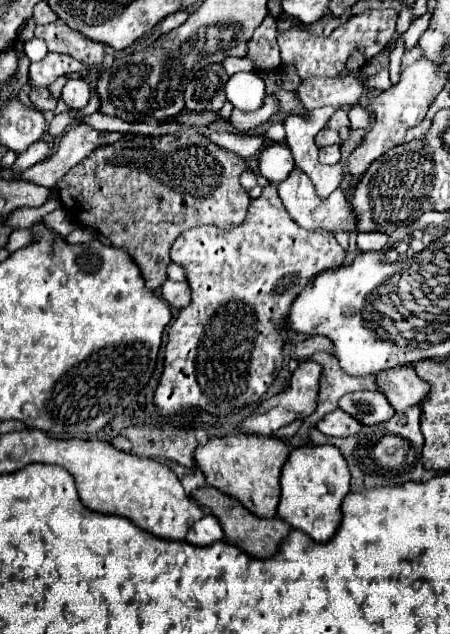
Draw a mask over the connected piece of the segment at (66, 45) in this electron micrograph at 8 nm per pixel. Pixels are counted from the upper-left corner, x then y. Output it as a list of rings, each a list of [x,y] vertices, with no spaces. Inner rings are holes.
[[[60,20],[46,26],[36,26],[34,36],[46,40],[50,52],[72,56],[88,68],[100,66],[104,62],[104,44],[92,42],[90,38],[68,28],[66,24],[60,24]]]

